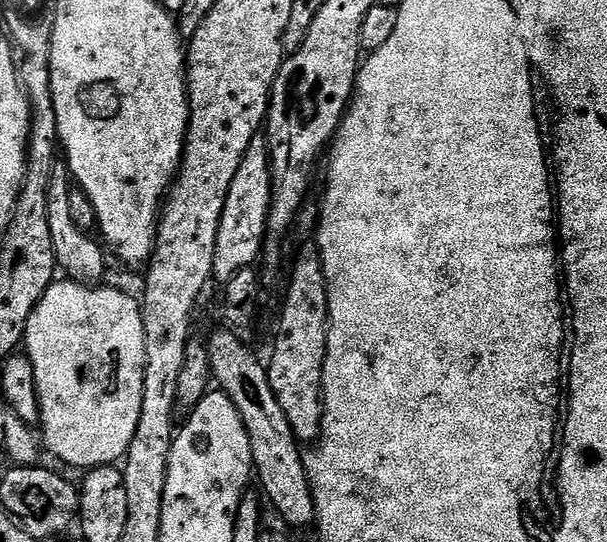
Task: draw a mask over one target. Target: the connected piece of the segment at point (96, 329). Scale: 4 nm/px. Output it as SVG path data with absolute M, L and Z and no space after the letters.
M56 280L41 295L37 307L33 307L33 315L29 315L29 323L25 327L23 345L25 355L33 363L35 386L39 396L39 425L41 426L41 441L55 457L60 457L67 465L72 465L78 471L96 469L102 465L115 465L126 458L129 443L133 443L133 435L137 431L137 419L141 419L141 395L145 391L145 371L147 356L145 355L145 323L143 311L138 300L135 301L127 293L119 289L103 289L93 285L82 285L80 281Z

